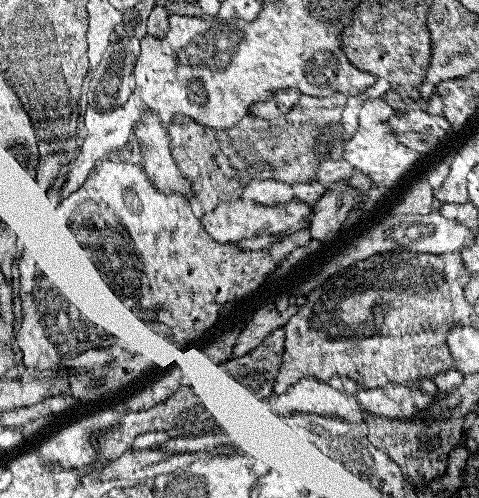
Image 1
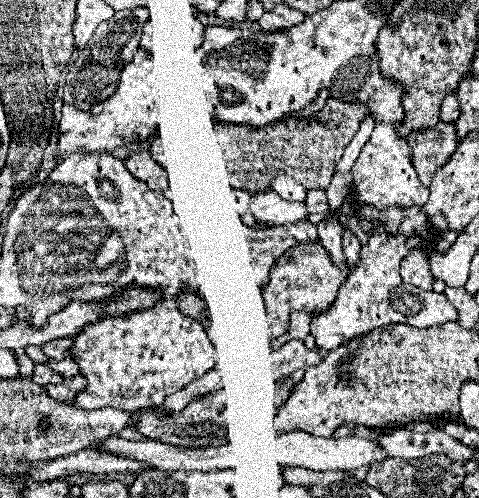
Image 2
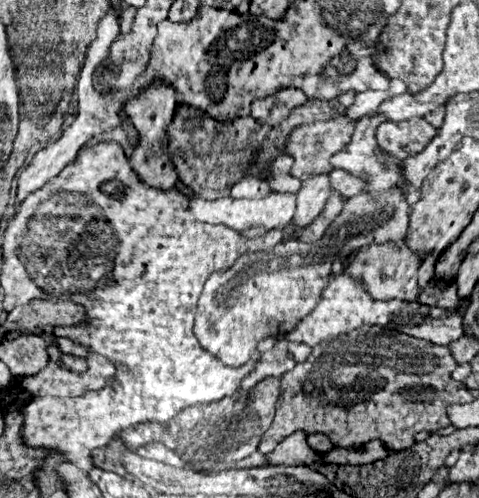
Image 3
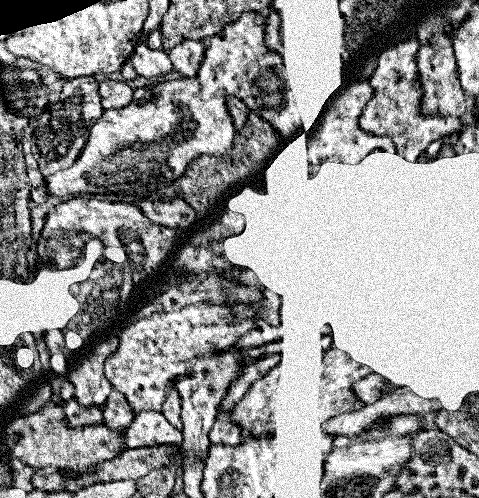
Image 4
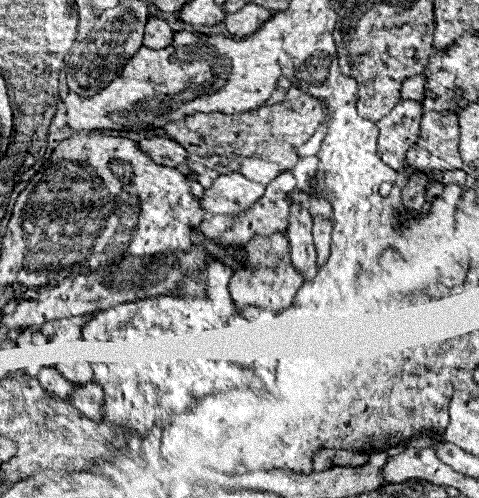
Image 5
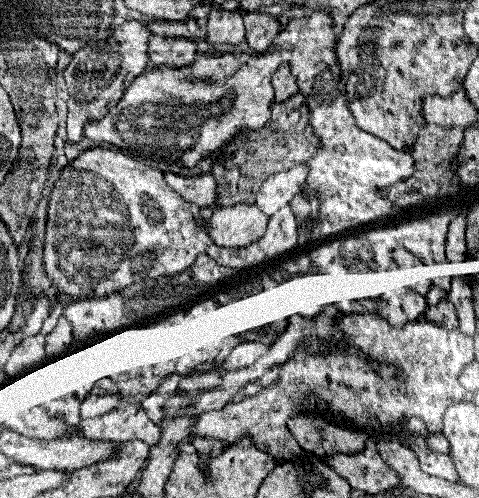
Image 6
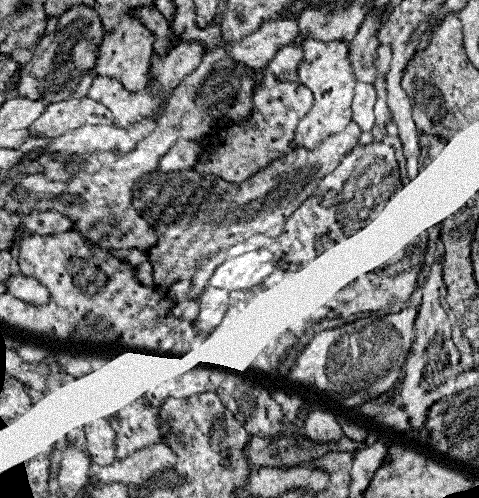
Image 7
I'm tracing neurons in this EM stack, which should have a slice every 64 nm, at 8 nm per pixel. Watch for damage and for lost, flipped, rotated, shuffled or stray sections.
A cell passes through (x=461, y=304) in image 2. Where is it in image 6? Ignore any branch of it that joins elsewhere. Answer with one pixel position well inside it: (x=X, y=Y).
(x=445, y=313)

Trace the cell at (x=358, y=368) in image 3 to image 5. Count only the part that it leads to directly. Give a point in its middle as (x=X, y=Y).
(x=392, y=392)

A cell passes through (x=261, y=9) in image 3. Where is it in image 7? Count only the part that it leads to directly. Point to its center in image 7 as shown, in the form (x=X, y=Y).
(x=320, y=426)

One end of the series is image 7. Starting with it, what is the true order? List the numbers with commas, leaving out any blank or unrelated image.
7, 6, 4, 5, 2, 1, 3

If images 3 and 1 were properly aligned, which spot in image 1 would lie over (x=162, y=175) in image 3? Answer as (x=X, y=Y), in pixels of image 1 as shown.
(x=162, y=177)

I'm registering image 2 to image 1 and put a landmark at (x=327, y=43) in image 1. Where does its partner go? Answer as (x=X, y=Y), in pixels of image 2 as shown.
(x=368, y=43)

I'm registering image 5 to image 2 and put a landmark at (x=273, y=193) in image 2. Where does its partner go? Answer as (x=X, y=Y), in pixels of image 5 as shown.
(x=233, y=170)

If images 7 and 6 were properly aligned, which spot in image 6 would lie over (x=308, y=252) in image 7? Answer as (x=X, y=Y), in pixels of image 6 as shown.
(x=175, y=218)

